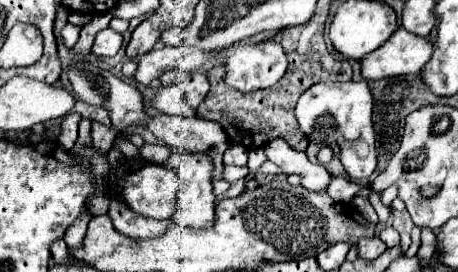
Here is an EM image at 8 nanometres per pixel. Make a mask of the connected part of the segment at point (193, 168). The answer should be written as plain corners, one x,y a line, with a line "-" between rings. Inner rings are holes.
172,154
166,162
168,168
174,168
180,178
184,180
184,186
178,192
178,208
174,214
174,222
180,226
190,228
206,228
214,222
214,194
212,194
212,170
214,164
210,164
210,156
204,154

